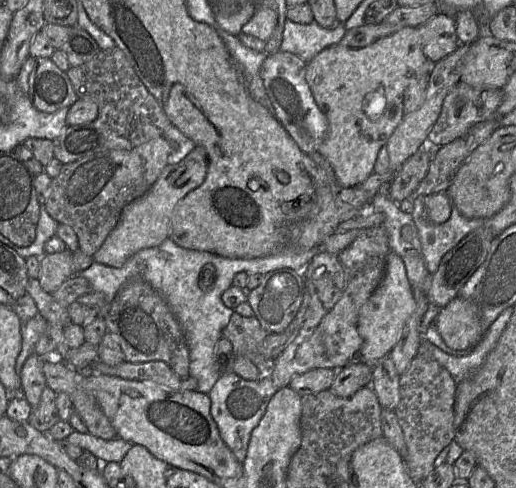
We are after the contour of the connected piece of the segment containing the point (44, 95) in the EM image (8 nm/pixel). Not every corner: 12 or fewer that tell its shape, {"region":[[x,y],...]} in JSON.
{"region":[[36,62],[30,98],[46,113],[78,99],[67,73]]}

